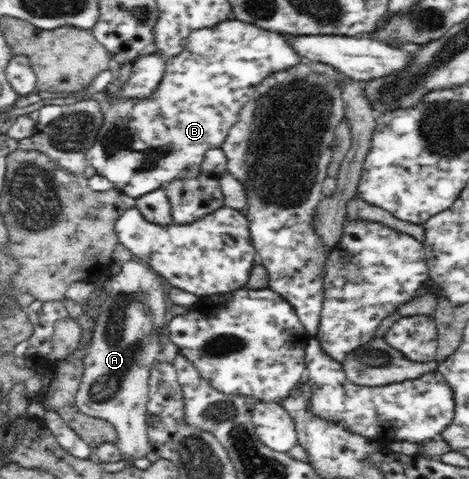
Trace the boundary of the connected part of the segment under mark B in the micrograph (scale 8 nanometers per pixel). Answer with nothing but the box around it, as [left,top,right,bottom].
[87,18,301,197]

